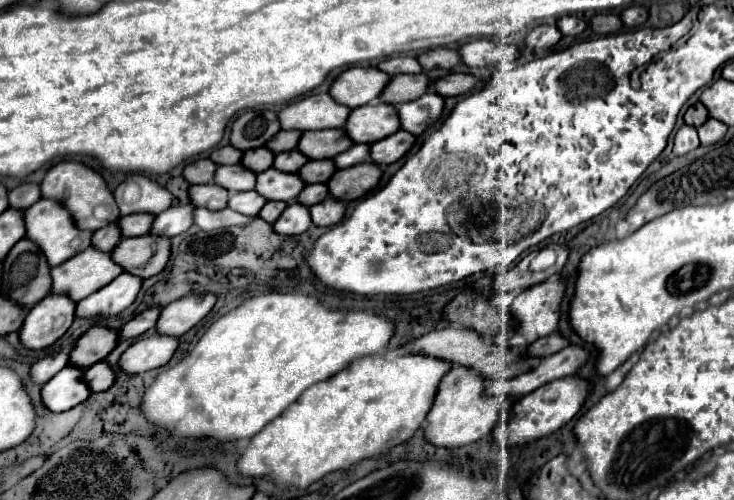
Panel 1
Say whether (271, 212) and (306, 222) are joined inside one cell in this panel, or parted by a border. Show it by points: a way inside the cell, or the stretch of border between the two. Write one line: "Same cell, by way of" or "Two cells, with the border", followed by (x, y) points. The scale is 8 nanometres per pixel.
Two cells, with the border (274, 225), (278, 221), (278, 218), (280, 218), (280, 216), (284, 213), (284, 210), (286, 209), (287, 205)

